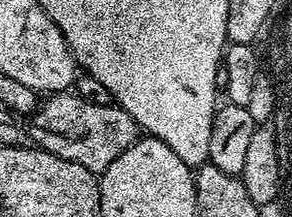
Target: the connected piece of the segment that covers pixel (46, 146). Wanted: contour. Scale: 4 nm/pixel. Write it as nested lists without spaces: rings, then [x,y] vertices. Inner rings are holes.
[[[53,92],[38,105],[32,115],[33,127],[29,134],[42,150],[60,158],[83,164],[93,174],[105,173],[106,168],[139,138],[139,127],[133,115],[122,106],[87,104],[76,92]]]

